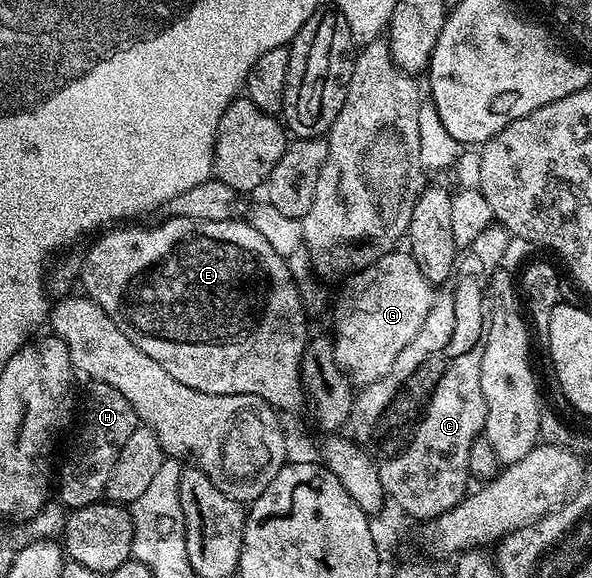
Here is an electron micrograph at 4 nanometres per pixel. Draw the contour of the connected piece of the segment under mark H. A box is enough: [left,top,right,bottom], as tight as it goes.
[57,381,141,511]

